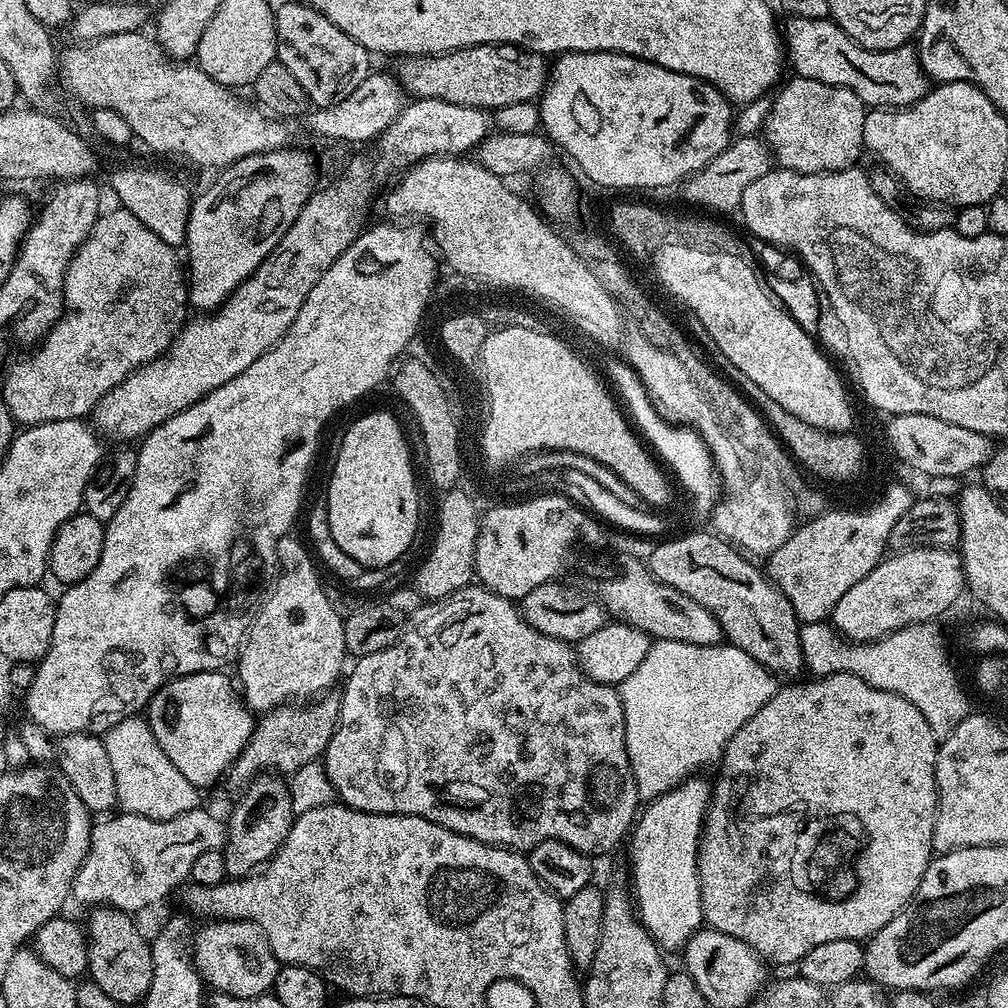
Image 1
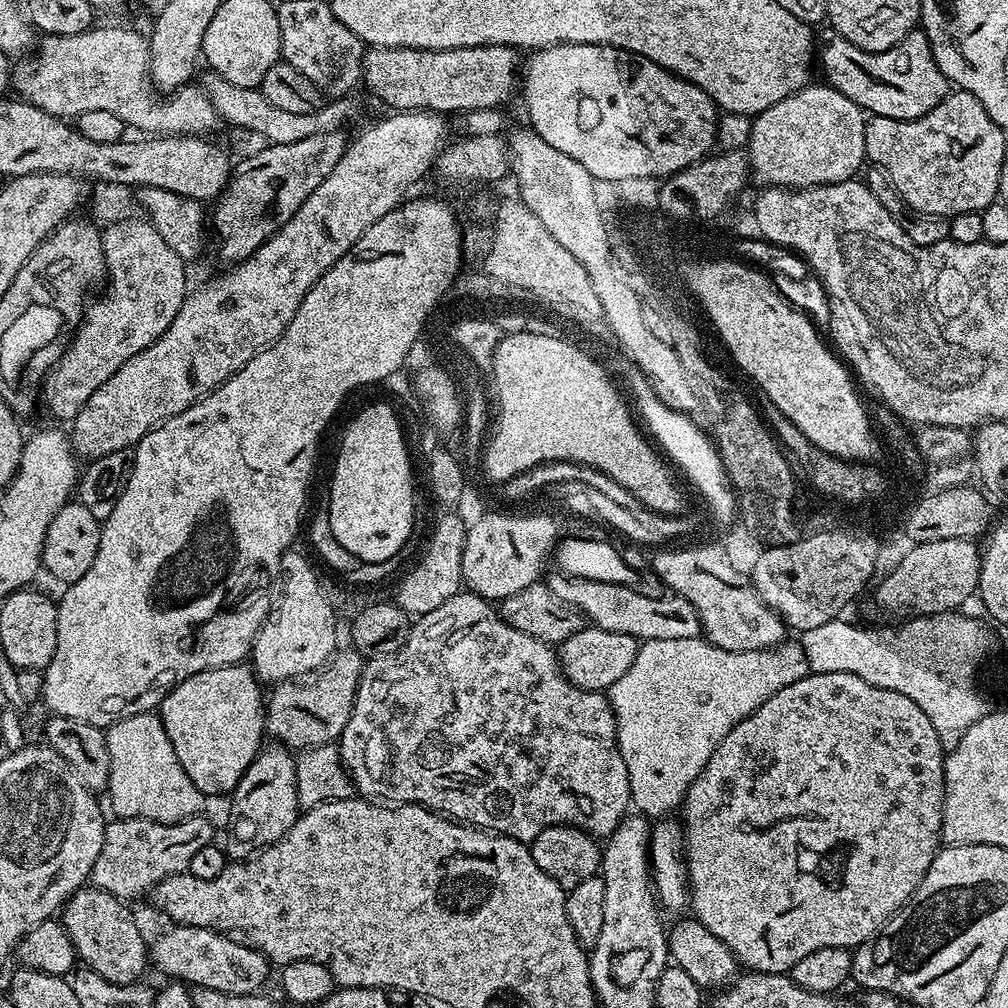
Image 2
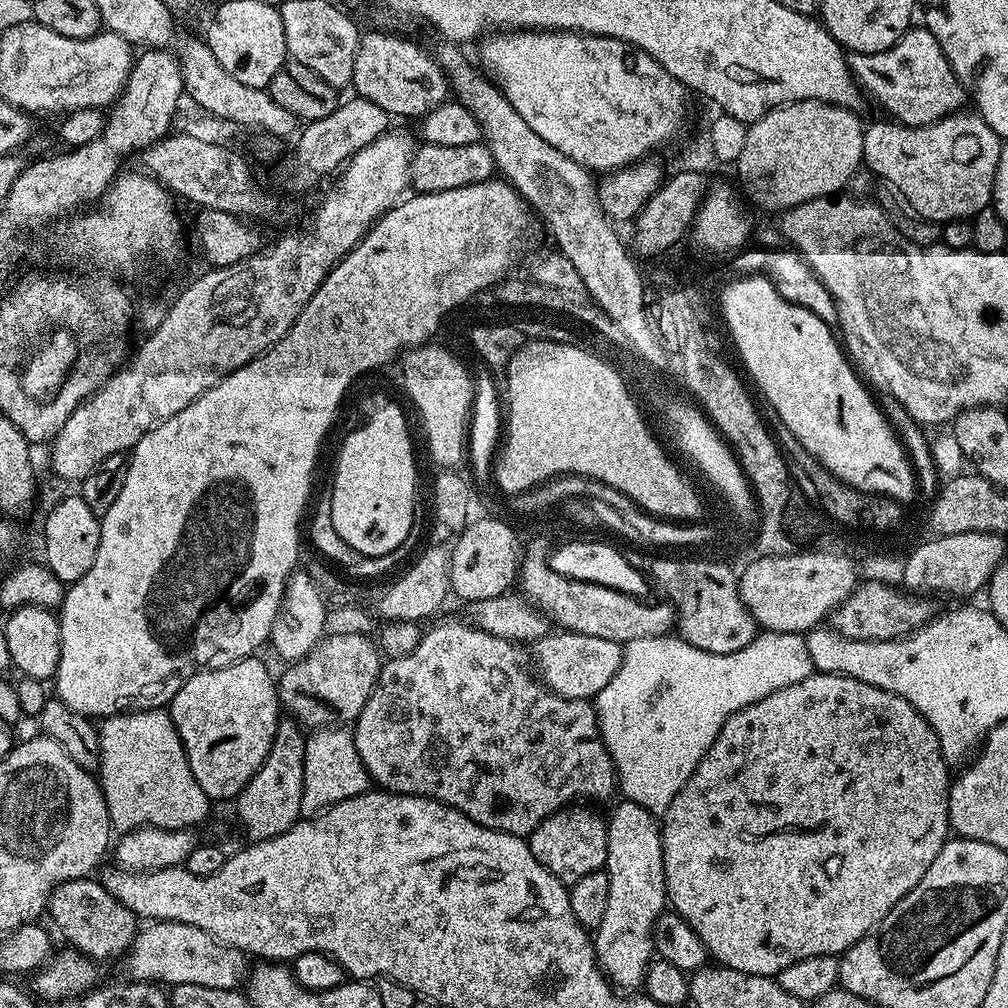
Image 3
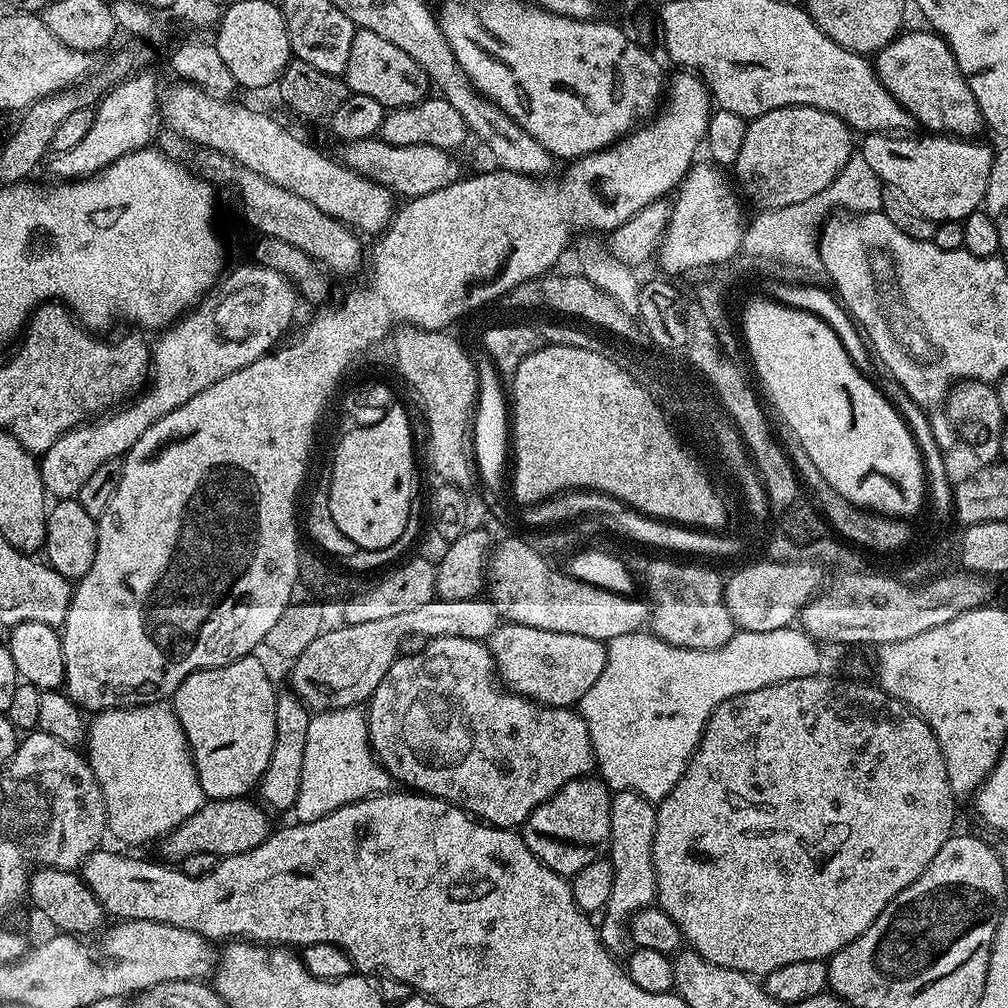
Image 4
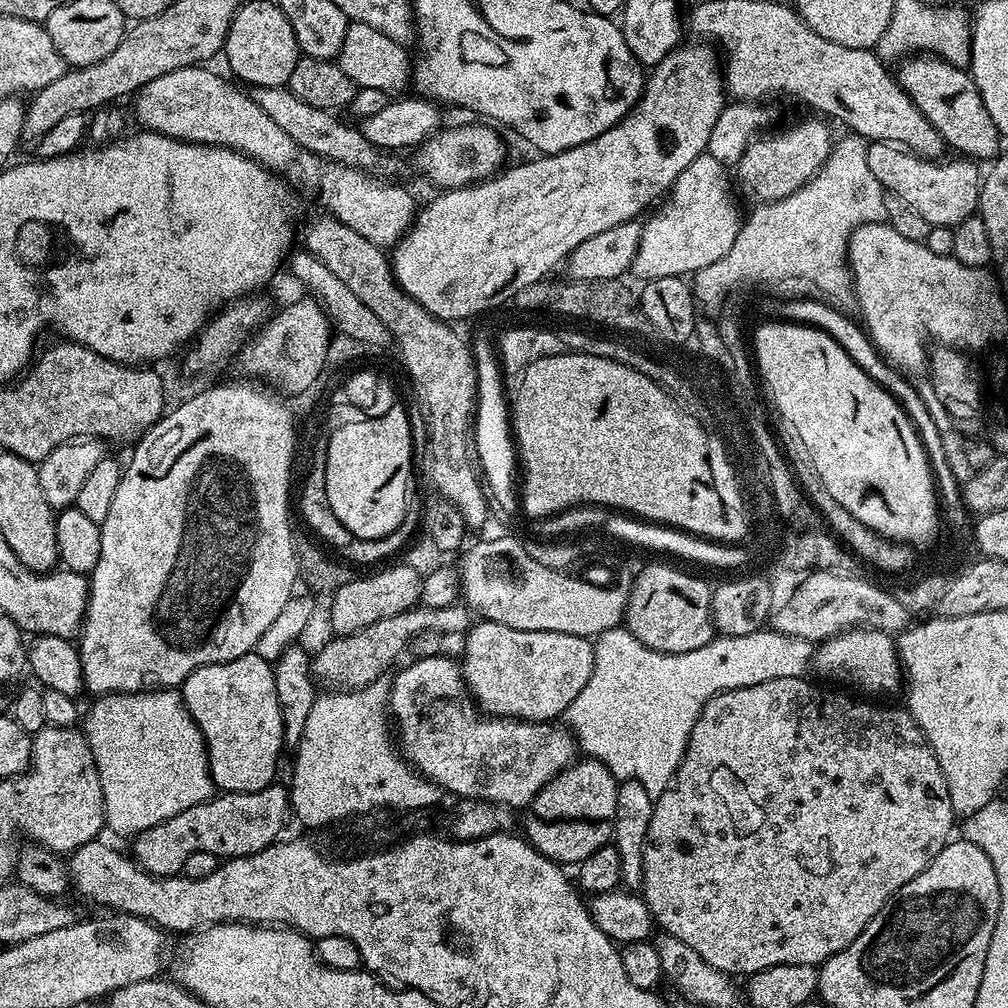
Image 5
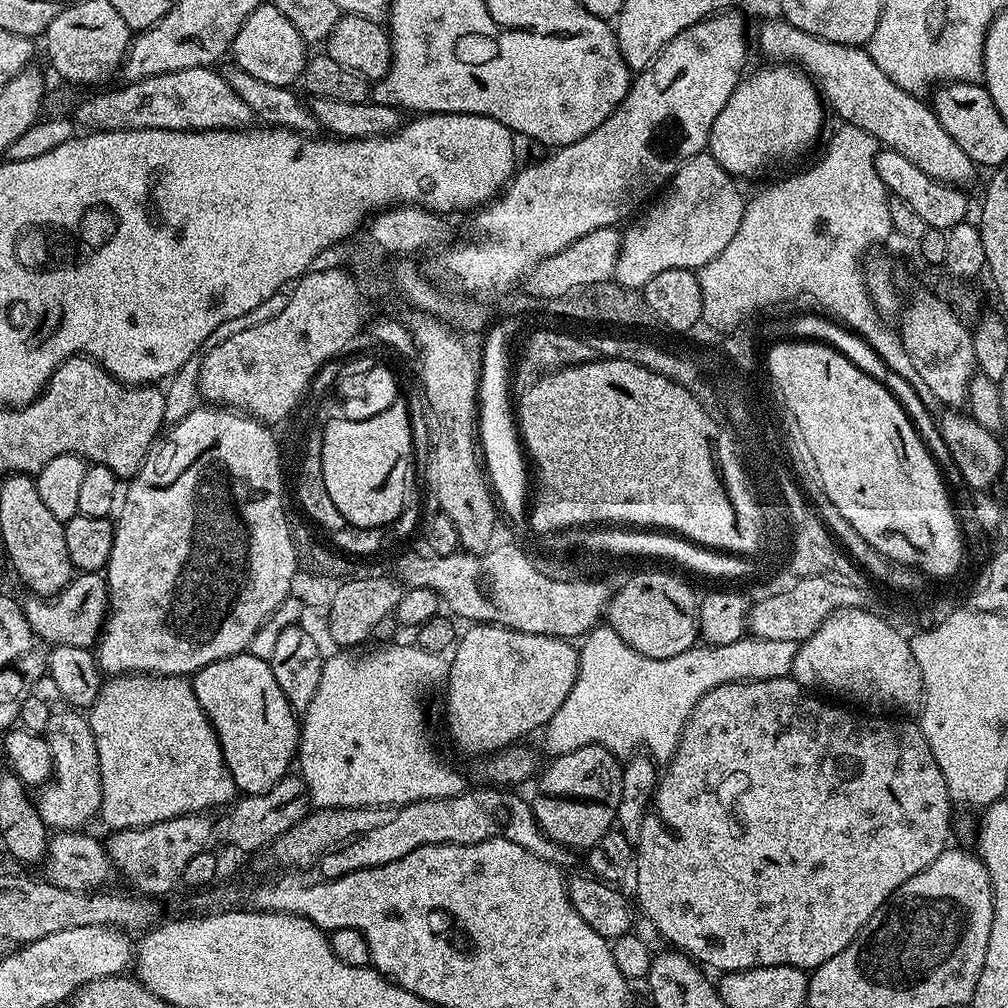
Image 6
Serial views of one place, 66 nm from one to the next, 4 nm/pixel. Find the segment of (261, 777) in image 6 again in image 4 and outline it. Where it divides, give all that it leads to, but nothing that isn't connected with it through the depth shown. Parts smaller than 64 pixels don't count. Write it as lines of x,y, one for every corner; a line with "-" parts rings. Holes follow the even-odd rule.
253,654
221,668
198,670
186,677
182,686
178,686
178,690
170,697
170,707
188,738
198,780
202,782
202,790
208,800
239,800
247,797
251,793
248,791
251,788
253,791
259,785
268,768
270,754
274,750
274,708
278,688
277,685
272,685
268,668
258,657
259,655

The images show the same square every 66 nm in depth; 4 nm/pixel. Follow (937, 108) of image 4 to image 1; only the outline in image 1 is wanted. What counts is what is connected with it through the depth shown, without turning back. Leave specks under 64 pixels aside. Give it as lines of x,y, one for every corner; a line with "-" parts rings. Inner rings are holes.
789,15
788,21
782,24
782,40
786,45
786,58
797,77
814,79
816,82
828,83
830,86
849,88
861,99
869,109
874,108
908,108
918,102
930,91
930,77
924,73
920,65
919,51
911,43
902,45
901,48
891,48
885,52
875,52
863,48
837,26
835,20
811,20
801,16

